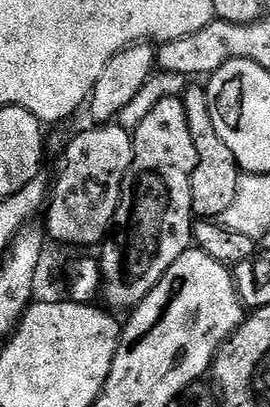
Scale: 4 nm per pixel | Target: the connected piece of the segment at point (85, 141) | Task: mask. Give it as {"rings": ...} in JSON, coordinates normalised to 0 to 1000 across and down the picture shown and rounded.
{"rings":[[[356,305],[344,319],[311,319],[252,349],[237,381],[222,388],[222,410],[207,418],[207,440],[193,447],[193,477],[170,486],[170,523],[159,553],[181,587],[226,595],[237,604],[367,607],[415,563],[415,543],[437,521],[437,491],[452,452],[474,430],[489,400],[489,329],[459,322],[444,305]]]}

